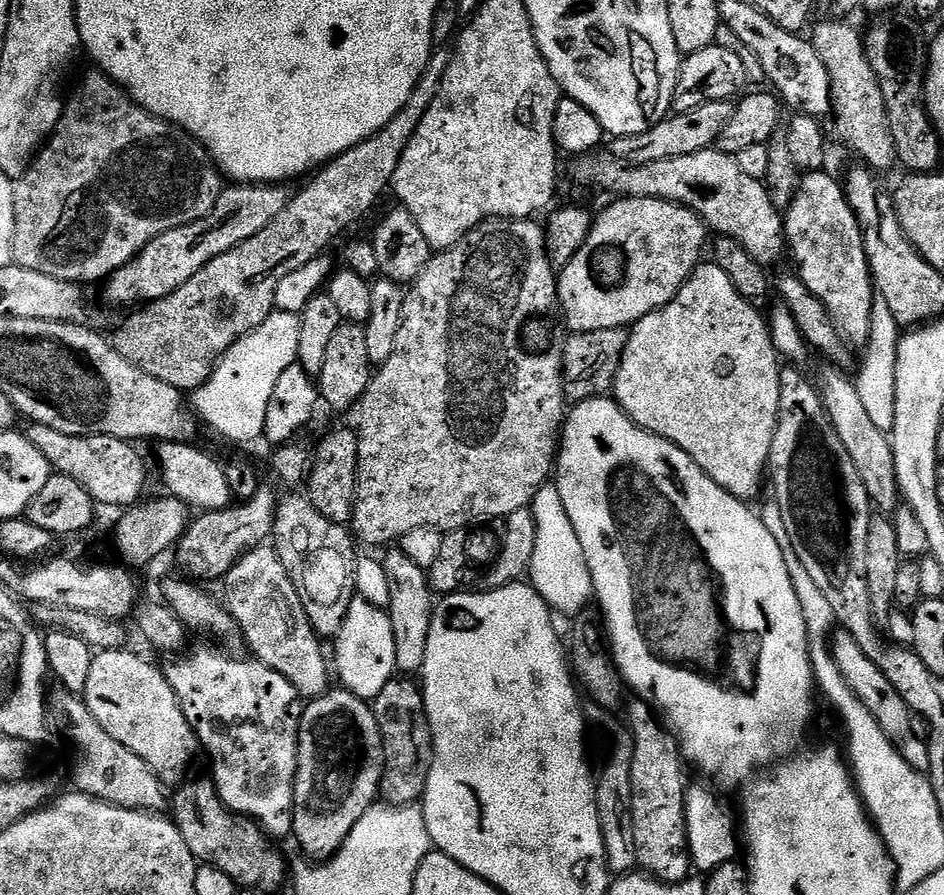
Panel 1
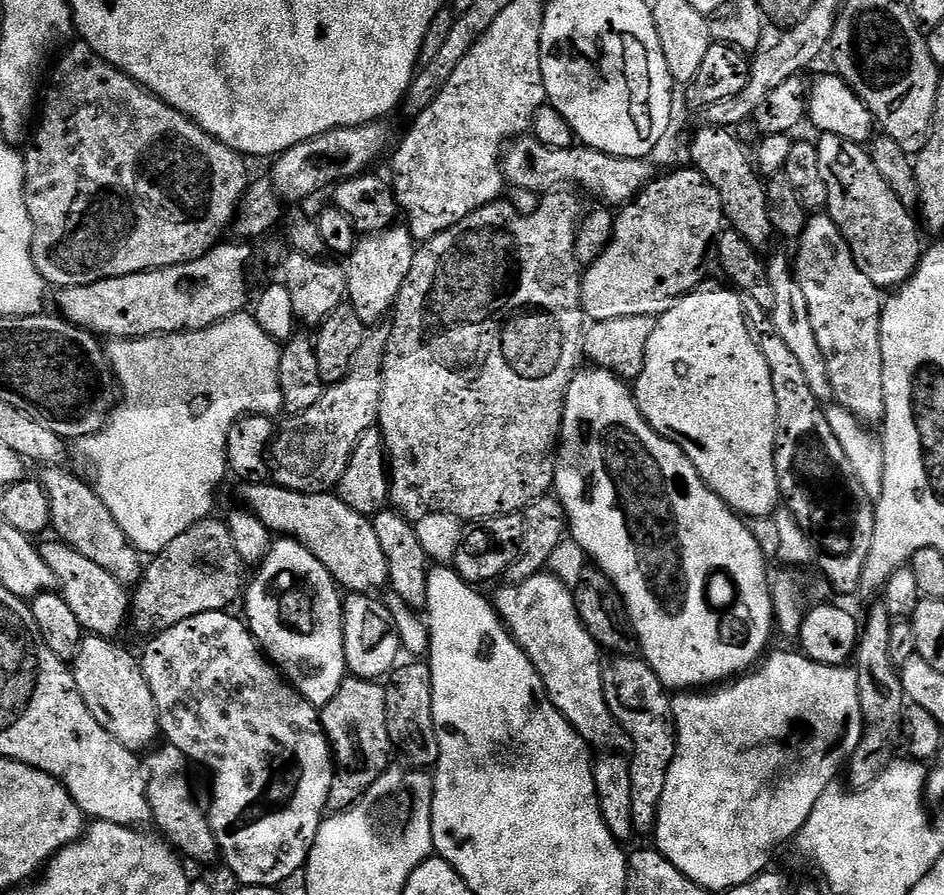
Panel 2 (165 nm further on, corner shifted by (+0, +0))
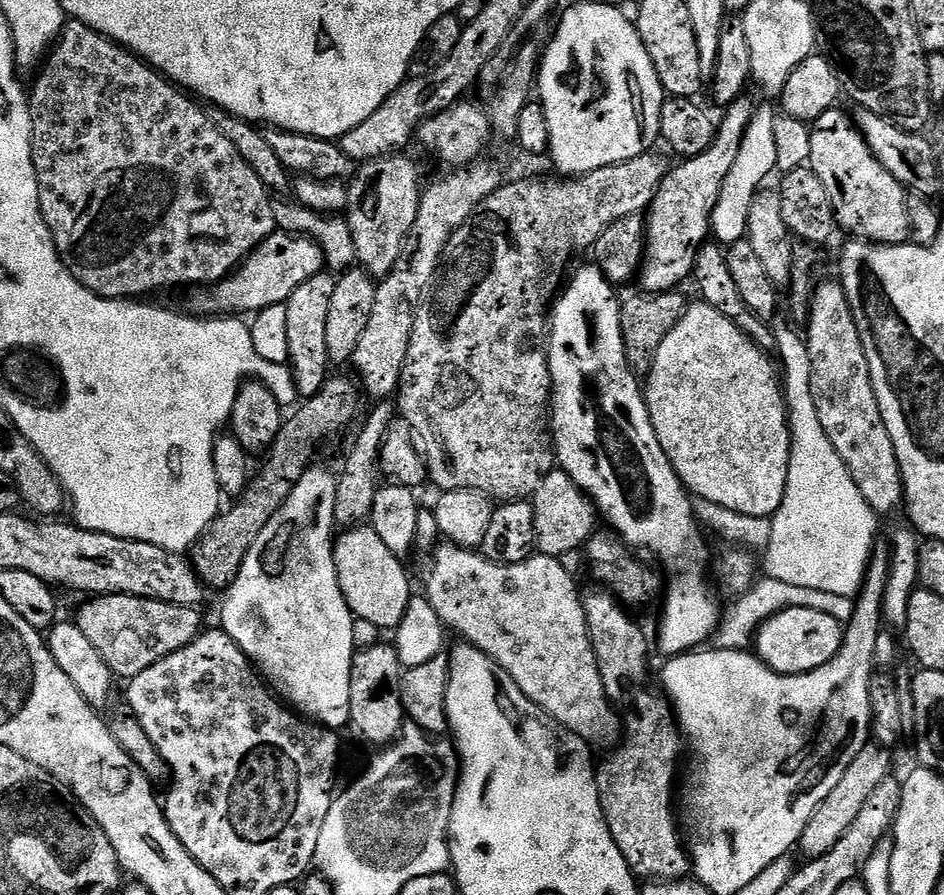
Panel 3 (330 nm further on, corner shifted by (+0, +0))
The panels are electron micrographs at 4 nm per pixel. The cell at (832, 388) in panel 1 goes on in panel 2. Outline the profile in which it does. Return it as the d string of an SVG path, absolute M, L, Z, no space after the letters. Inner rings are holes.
M776 256L773 260L767 261L768 273L770 274L770 286L774 286L774 310L771 312L771 318L774 322L774 330L778 330L778 335L786 342L786 347L796 355L797 361L802 365L802 370L806 377L806 383L810 385L810 390L814 390L814 394L822 402L832 400L832 387L830 386L830 378L826 370L826 362L822 358L822 349L818 346L818 338L814 338L814 326L810 326L810 314L806 306L806 297L802 295L802 286L798 286L794 264L791 259L788 260L784 256Z

